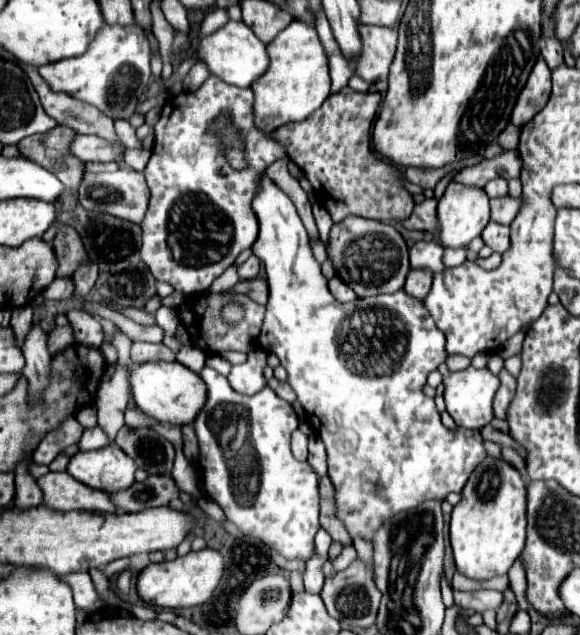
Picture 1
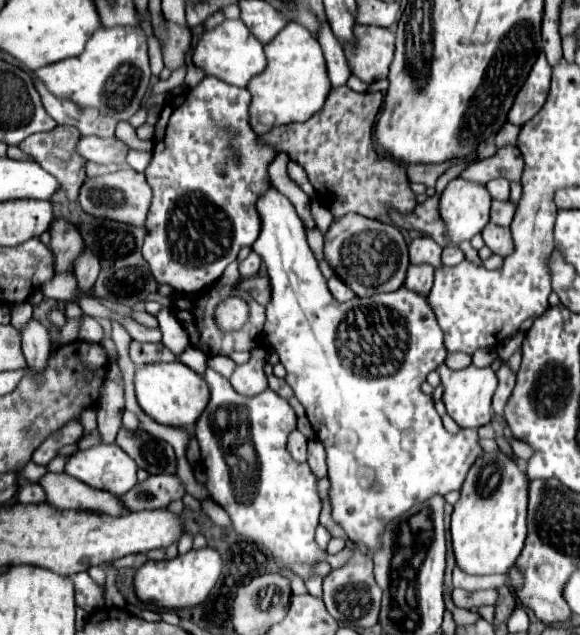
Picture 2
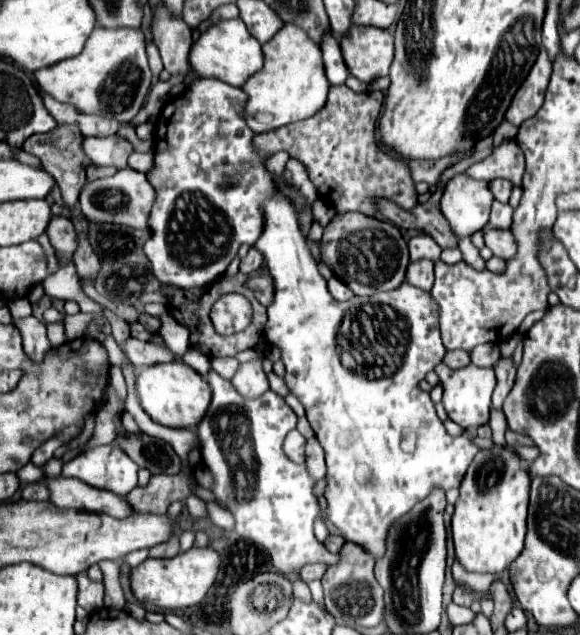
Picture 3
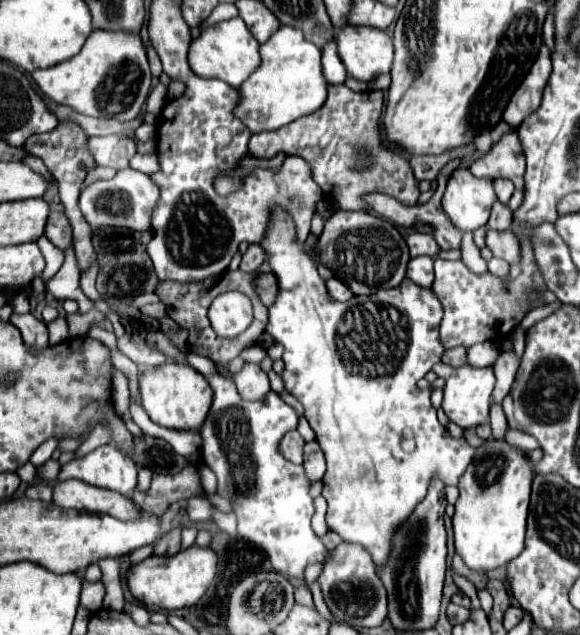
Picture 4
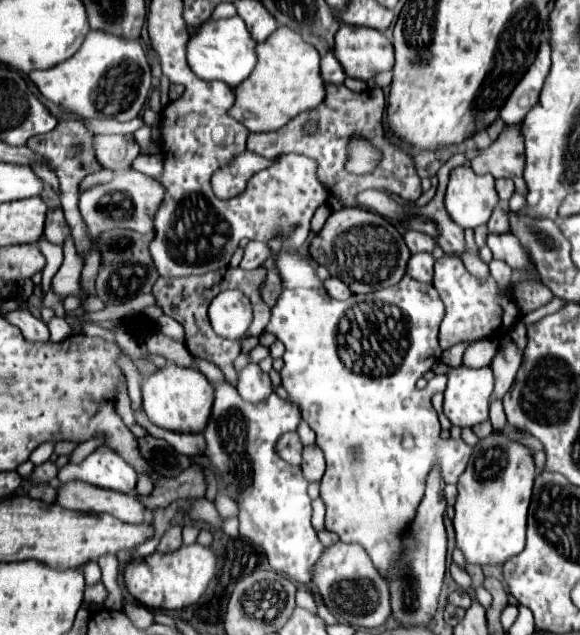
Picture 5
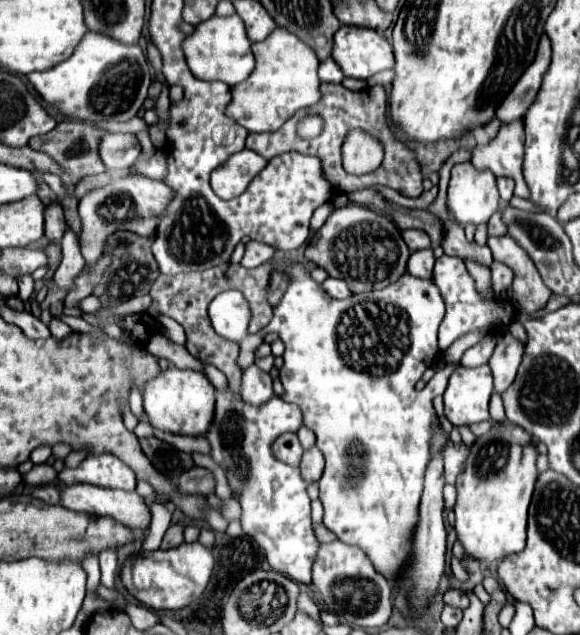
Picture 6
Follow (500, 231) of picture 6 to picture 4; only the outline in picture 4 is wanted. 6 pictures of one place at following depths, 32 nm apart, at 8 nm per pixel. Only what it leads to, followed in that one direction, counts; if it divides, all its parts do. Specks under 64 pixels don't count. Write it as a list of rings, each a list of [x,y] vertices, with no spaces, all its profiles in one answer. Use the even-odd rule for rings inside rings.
[[[500,202],[492,206],[492,214],[488,220],[488,228],[492,230],[508,230],[512,224],[512,210]]]

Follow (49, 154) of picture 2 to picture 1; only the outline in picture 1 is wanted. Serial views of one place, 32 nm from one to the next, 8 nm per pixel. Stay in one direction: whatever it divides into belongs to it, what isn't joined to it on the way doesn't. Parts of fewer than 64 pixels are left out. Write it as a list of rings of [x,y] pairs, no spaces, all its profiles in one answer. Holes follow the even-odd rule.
[[[56,126],[46,134],[34,134],[20,140],[18,150],[22,156],[46,166],[46,170],[56,174],[70,192],[76,192],[84,174],[84,162],[68,152],[74,134],[76,132],[72,132],[68,126]]]

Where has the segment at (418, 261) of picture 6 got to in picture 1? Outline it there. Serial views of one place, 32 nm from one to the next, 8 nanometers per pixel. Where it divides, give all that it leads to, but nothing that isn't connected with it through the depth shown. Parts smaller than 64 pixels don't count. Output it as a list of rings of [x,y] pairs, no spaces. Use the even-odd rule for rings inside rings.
[[[412,270],[406,278],[404,290],[416,300],[424,300],[430,292],[430,286],[432,286],[432,274],[428,270]]]

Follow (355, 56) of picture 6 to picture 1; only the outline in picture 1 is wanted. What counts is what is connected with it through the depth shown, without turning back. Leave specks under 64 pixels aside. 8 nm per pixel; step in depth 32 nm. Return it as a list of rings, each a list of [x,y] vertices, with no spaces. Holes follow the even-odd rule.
[[[360,26],[360,36],[364,48],[360,60],[356,62],[356,74],[364,78],[368,84],[386,80],[396,54],[398,30],[382,26]]]

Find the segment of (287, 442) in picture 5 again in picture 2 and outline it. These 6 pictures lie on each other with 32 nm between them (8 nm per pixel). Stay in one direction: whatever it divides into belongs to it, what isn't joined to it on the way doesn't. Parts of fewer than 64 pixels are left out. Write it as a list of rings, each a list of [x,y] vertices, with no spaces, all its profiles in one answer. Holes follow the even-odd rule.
[[[294,430],[288,438],[288,450],[292,454],[294,460],[298,462],[306,462],[306,436],[298,430]]]

